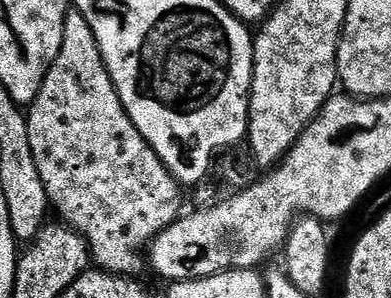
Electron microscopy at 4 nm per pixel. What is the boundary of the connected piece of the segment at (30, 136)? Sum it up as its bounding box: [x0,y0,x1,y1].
[24,18,182,277]

